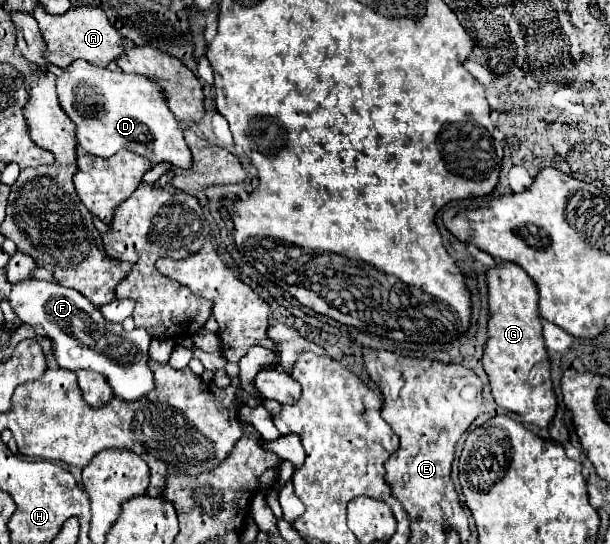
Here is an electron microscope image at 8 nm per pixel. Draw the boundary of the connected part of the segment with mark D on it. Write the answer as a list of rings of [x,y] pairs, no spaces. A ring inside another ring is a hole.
[[[76,60],[62,70],[58,78],[58,96],[62,110],[76,124],[80,148],[92,156],[110,158],[118,150],[134,150],[152,164],[168,162],[176,168],[190,168],[192,154],[178,126],[178,120],[168,108],[164,90],[140,74],[108,70]]]

